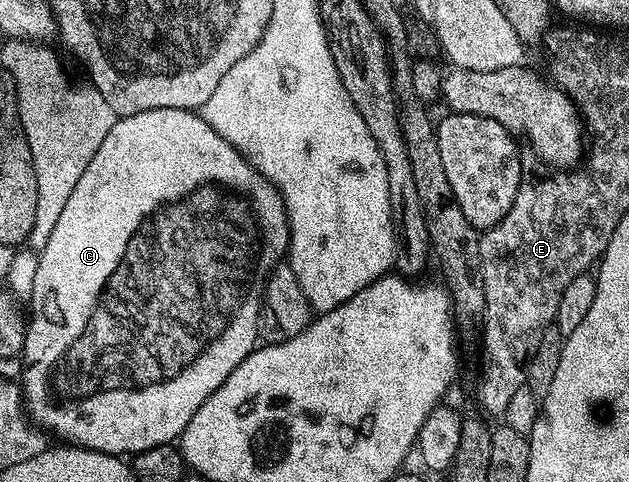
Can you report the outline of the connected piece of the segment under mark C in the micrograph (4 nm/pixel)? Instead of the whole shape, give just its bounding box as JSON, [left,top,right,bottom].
[22,108,289,456]

